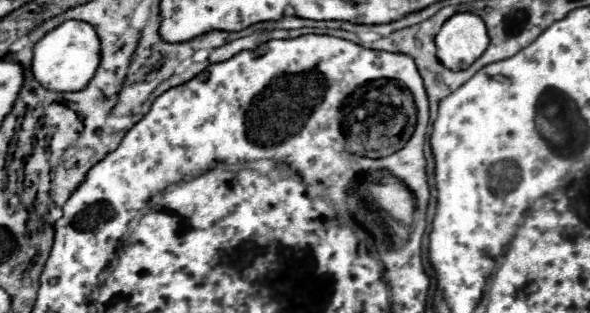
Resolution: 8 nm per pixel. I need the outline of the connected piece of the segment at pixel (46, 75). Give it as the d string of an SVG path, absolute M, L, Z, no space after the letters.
M64 21L62 25L48 31L32 51L32 73L34 79L50 89L50 91L78 91L84 89L94 75L94 69L98 67L98 53L100 53L100 41L94 33L92 25L84 21Z

